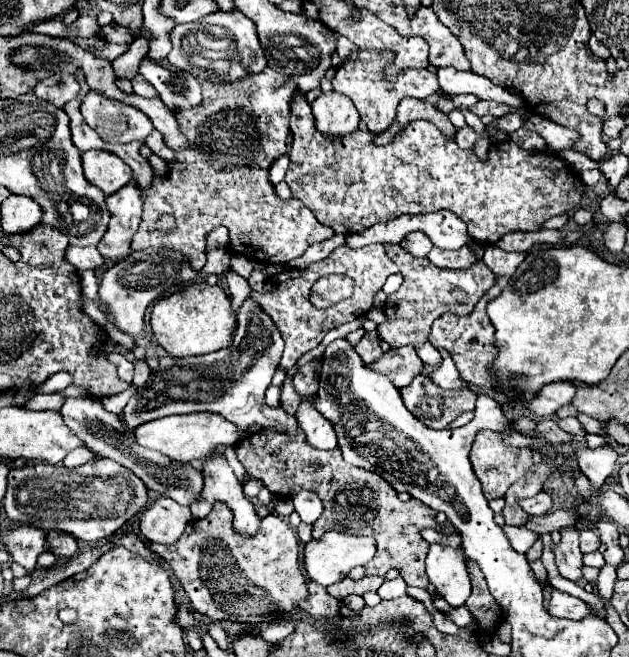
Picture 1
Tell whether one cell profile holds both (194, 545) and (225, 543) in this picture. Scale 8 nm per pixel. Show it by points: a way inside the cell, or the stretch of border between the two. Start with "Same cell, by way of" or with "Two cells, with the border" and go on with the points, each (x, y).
Same cell, by way of (210, 542)

